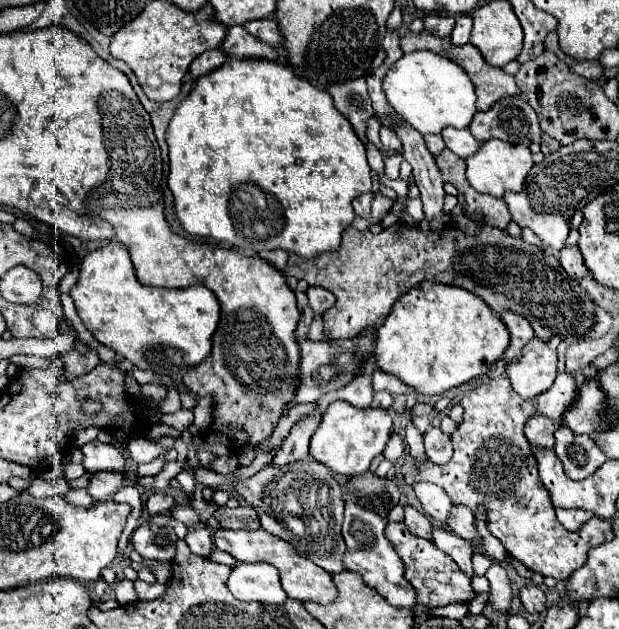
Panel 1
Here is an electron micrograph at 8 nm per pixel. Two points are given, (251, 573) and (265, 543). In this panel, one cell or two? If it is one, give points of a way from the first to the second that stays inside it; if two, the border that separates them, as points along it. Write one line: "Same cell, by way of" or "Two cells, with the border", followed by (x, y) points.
Two cells, with the border (239, 561), (243, 563), (261, 562), (275, 566), (275, 569), (279, 570), (281, 585), (284, 592), (288, 595), (288, 599)

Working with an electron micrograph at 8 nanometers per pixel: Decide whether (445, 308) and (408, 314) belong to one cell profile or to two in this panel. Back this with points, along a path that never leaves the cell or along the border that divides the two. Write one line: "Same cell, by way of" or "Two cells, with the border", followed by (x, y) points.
Same cell, by way of (423, 309)

